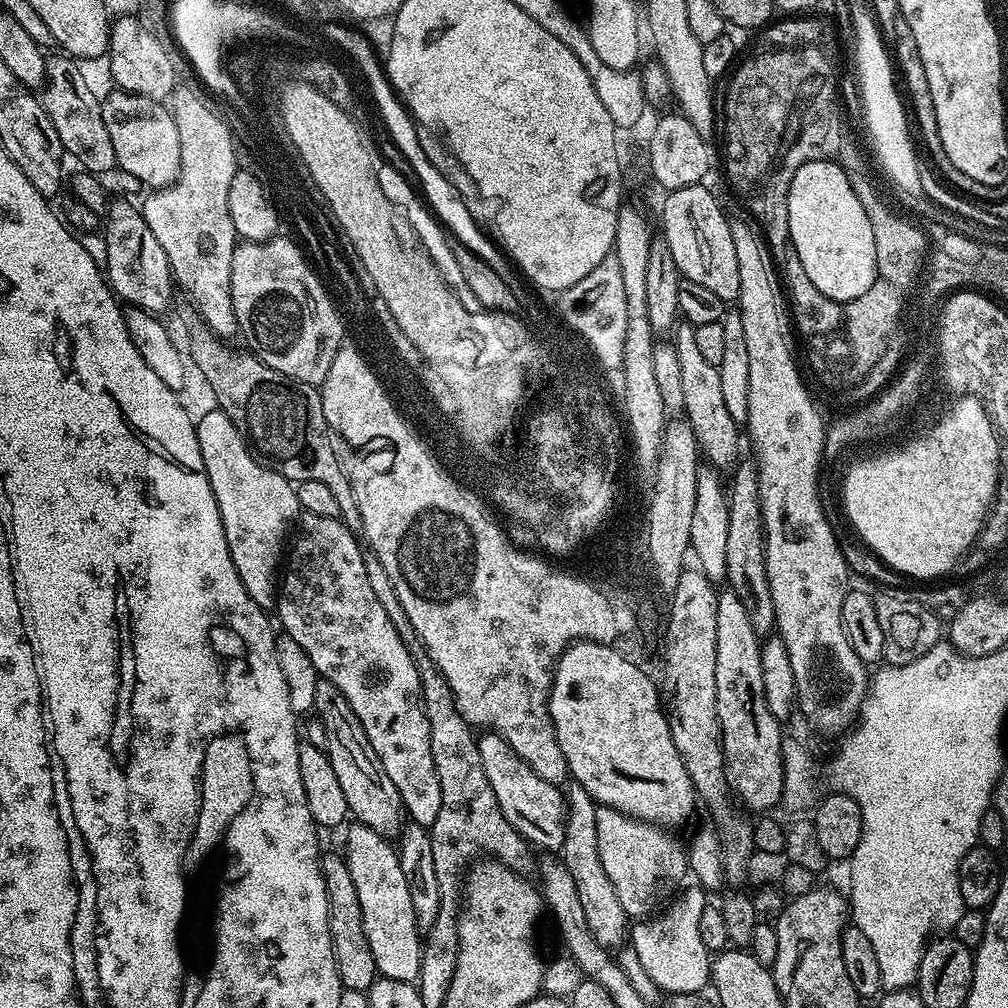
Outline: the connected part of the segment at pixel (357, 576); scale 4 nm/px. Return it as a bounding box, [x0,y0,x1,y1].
[275,512,442,829]

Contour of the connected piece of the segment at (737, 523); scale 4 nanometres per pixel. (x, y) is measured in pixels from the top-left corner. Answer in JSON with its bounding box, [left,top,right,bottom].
[726,463,776,634]

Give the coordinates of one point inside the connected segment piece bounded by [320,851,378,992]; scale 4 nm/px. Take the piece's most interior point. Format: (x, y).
(356, 971)

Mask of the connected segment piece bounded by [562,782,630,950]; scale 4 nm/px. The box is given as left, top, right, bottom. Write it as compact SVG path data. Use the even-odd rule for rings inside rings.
M572 782L563 789L564 807L564 846L562 859L566 870L570 870L570 878L574 878L574 890L578 890L578 898L586 914L586 922L590 926L590 934L598 938L602 947L616 950L625 943L626 933L630 928L630 917L622 910L622 902L618 902L618 893L602 866L602 858L598 858L598 826L596 826L597 803L581 784Z

